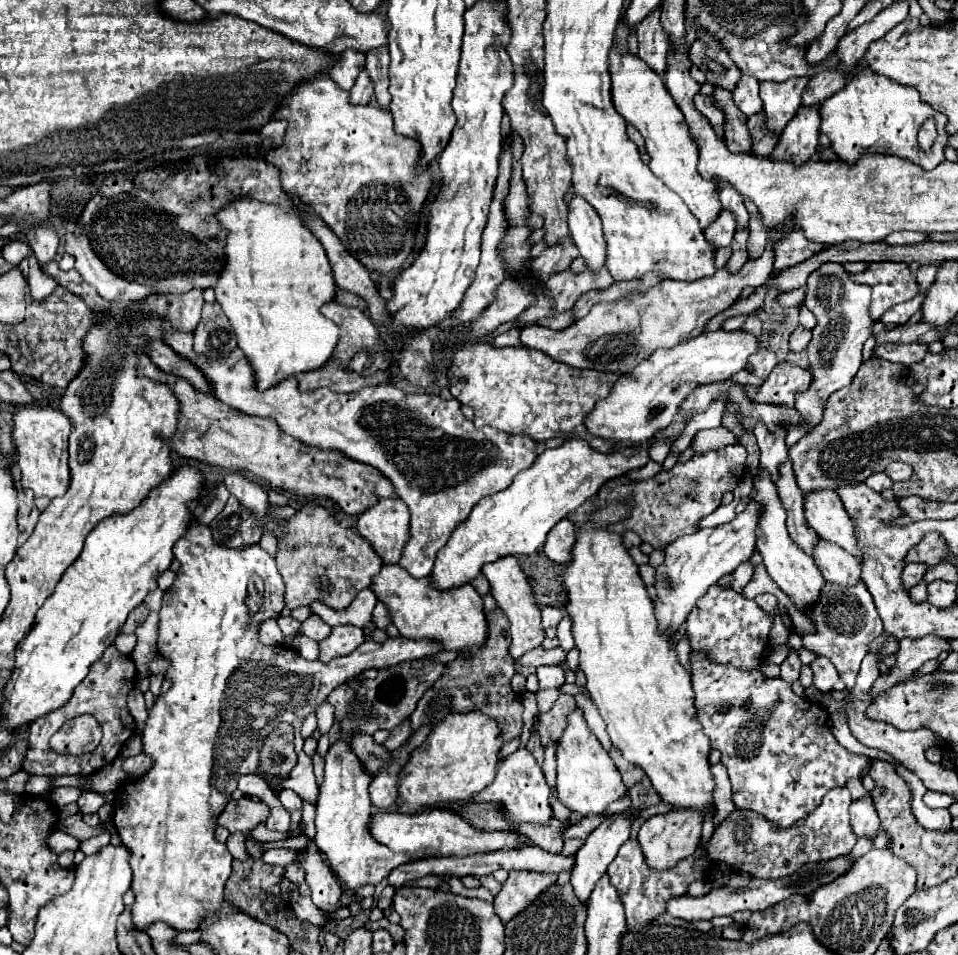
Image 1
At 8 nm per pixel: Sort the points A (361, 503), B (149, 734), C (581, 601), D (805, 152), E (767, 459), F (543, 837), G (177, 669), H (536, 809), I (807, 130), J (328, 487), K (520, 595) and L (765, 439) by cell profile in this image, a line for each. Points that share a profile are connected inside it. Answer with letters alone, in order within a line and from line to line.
A J
B G
C
D I
E L
F
H
K

